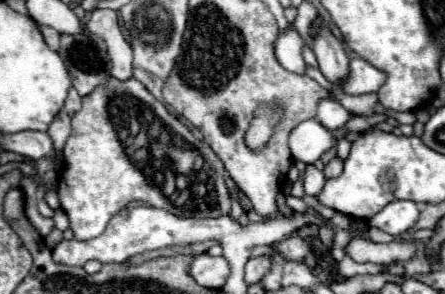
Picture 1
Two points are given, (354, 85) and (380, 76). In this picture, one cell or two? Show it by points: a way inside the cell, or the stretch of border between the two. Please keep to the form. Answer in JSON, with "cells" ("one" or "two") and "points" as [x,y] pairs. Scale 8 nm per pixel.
{"cells":"one","points":[[367,86]]}

